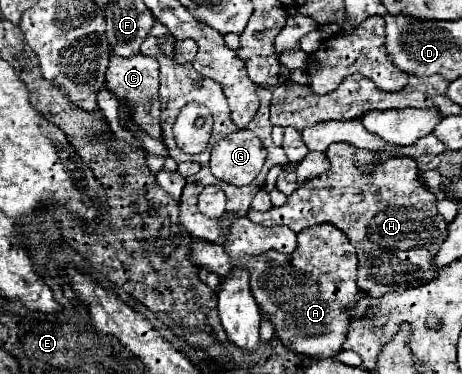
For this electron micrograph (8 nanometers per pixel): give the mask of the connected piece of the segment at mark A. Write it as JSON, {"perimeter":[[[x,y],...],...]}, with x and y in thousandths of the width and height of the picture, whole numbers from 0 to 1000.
{"perimeter":[[[697,599],[654,615],[645,626],[645,663],[628,684],[576,674],[567,684],[528,684],[511,701],[481,658],[442,642],[416,647],[411,684],[424,711],[442,711],[481,743],[511,717],[511,706],[532,711],[541,727],[541,770],[567,840],[589,850],[597,893],[645,947],[719,957],[740,941],[758,850],[745,818],[766,818],[779,775],[771,759],[771,668],[727,604]]]}

